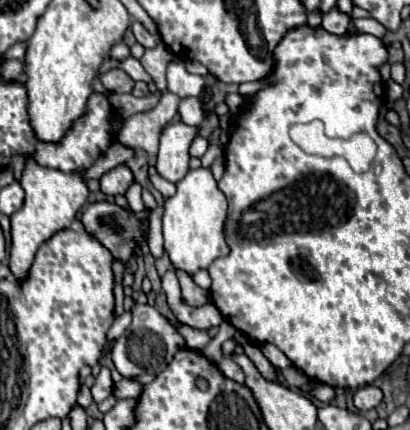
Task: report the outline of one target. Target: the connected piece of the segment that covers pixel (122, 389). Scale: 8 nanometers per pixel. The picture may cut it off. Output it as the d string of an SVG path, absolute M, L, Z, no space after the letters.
M123 378L119 384L115 384L115 390L113 390L113 394L115 394L115 398L137 398L139 394L141 394L141 390L143 390L143 386L141 384L137 384L137 382L133 382L131 378L127 380L127 378Z

